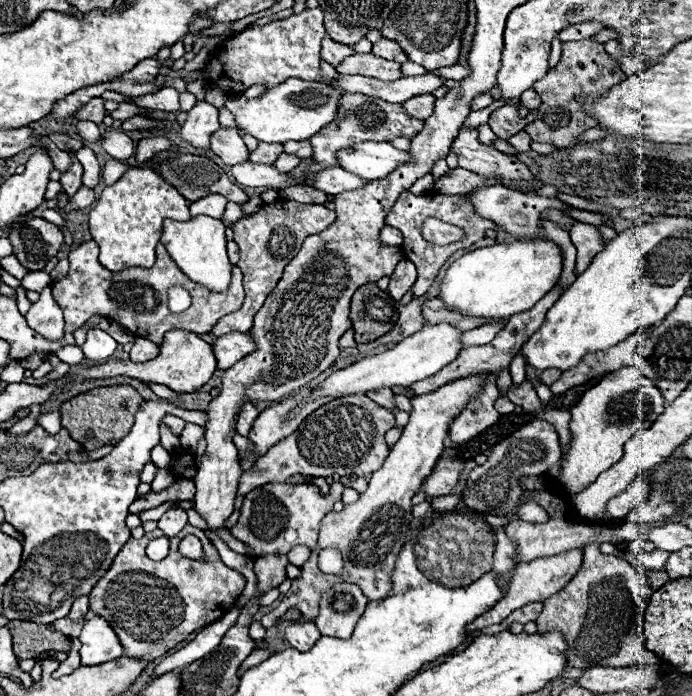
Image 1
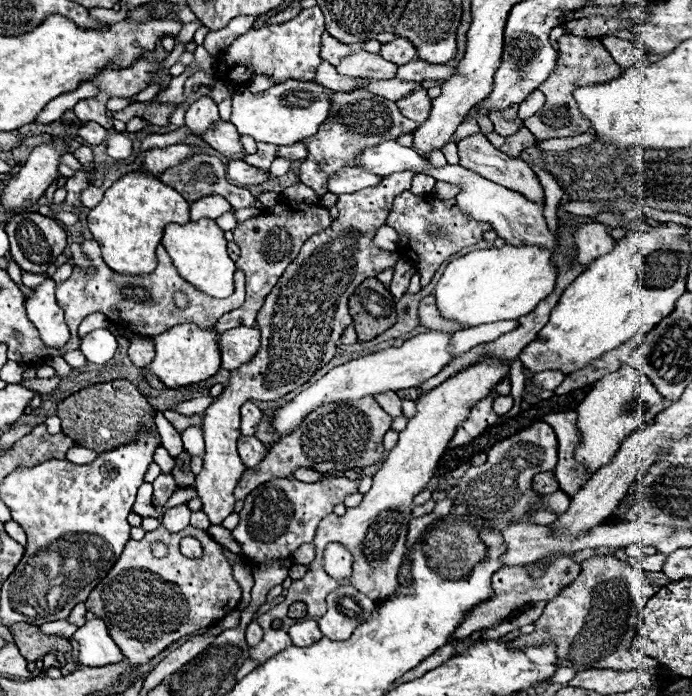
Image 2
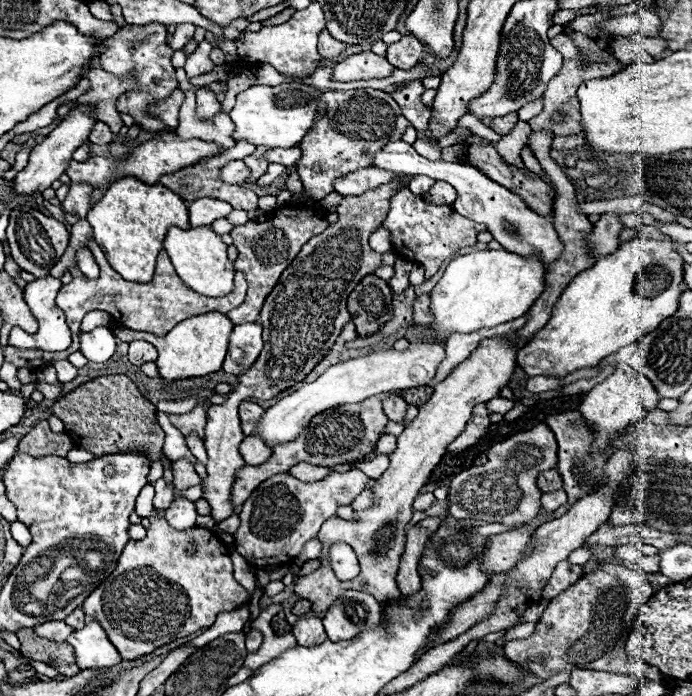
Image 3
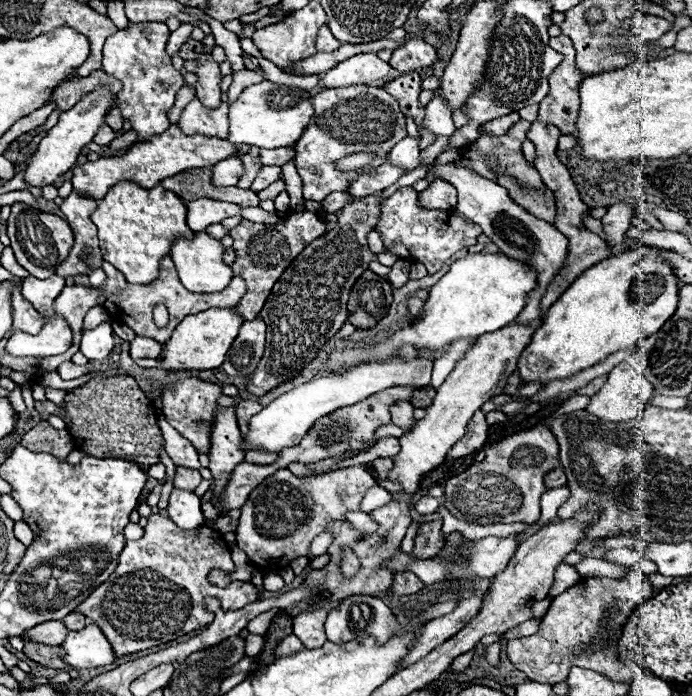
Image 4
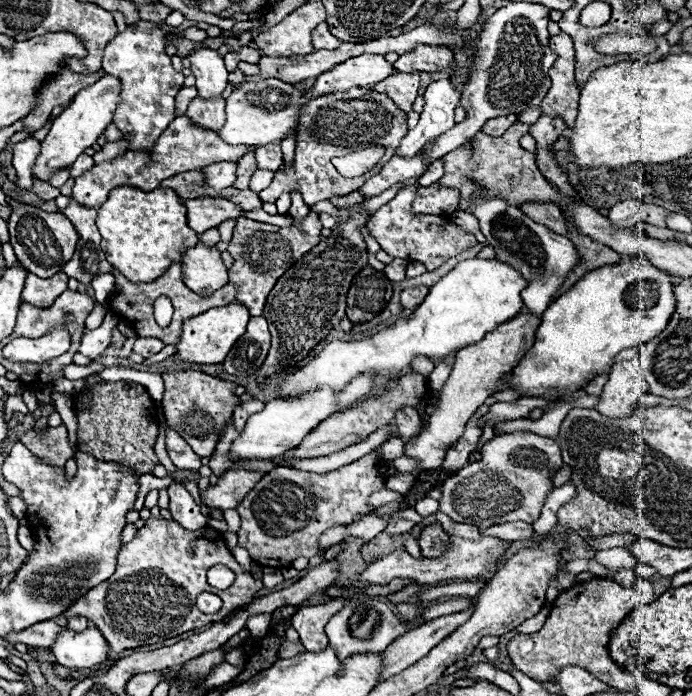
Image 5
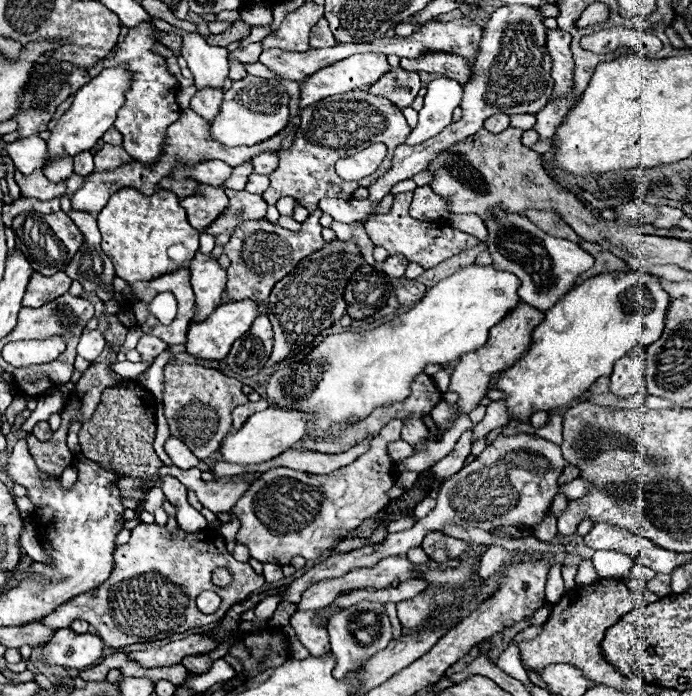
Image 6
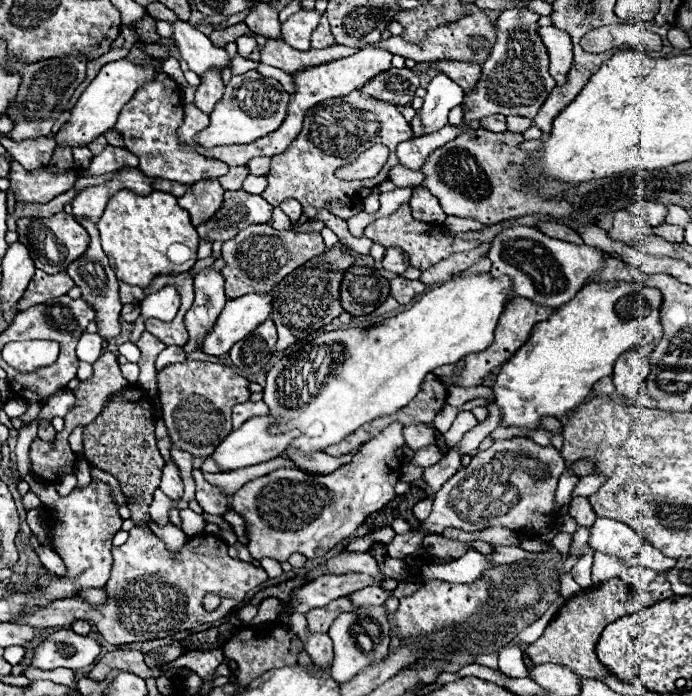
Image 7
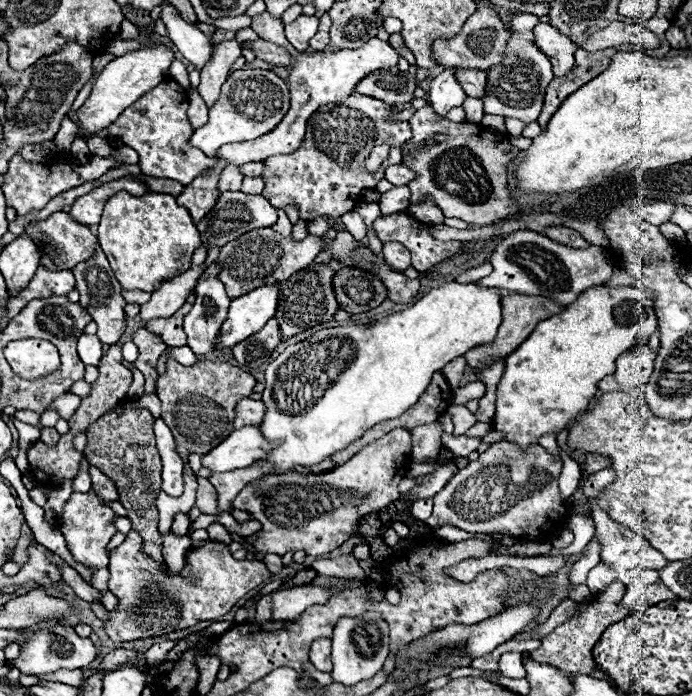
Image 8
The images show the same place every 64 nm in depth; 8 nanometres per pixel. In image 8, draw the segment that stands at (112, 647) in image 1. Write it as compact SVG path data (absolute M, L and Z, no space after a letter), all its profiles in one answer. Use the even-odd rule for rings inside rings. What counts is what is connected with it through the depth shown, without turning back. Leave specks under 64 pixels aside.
M48 626L48 628L38 628L28 634L28 638L20 644L20 656L14 660L8 660L12 668L18 668L26 676L40 676L40 674L52 674L56 670L76 670L76 668L86 668L94 658L98 650L92 644L90 638L80 638L74 628L70 626Z

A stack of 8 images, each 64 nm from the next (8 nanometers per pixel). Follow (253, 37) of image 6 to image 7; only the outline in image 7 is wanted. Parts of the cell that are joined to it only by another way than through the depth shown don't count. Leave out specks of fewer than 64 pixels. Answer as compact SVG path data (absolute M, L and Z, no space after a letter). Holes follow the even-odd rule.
M240 36L240 38L236 40L236 44L238 44L238 54L246 59L250 58L250 54L252 54L254 48L256 48L256 40L244 38L244 36Z

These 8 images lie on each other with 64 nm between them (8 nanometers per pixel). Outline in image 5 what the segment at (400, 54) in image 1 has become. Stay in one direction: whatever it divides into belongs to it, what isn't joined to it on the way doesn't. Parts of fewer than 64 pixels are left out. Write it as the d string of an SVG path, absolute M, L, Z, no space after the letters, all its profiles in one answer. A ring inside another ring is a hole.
M419 44L412 52L399 56L394 68L402 68L400 72L446 71L452 76L454 54L446 47Z

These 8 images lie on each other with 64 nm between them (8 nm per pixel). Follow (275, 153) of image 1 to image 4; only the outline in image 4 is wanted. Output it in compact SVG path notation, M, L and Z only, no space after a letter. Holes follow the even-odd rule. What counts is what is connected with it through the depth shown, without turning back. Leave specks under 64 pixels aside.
M252 148L248 154L240 156L242 164L244 164L244 176L240 178L240 182L236 184L238 188L250 188L252 180L256 178L256 172L260 170L260 158L258 158L258 148Z

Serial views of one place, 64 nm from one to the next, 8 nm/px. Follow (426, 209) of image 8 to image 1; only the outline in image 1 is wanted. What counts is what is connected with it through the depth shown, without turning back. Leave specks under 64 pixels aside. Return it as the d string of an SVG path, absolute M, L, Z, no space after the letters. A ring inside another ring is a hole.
M456 168L452 172L452 176L448 178L438 178L436 184L434 184L434 190L436 192L442 192L442 194L466 194L482 184L496 184L498 180L492 180L492 178L482 178L478 174L472 174L468 170L462 170L462 168Z

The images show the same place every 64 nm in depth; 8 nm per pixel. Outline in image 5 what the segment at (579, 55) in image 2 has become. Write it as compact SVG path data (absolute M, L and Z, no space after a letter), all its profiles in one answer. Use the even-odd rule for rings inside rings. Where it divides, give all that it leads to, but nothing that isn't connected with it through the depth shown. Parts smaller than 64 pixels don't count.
M564 32L550 36L550 48L558 56L550 70L552 88L540 106L542 112L552 112L554 116L564 116L566 126L572 126L578 108L578 86L574 80L574 48L572 38Z

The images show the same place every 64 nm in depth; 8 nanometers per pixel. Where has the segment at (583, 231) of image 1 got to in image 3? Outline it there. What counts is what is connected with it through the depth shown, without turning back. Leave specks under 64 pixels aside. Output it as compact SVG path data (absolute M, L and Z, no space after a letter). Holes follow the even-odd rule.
M618 212L602 214L600 220L592 228L592 252L600 252L600 256L604 256L604 254L612 254L614 250L618 250L620 246L618 236L622 228L624 224L620 222Z

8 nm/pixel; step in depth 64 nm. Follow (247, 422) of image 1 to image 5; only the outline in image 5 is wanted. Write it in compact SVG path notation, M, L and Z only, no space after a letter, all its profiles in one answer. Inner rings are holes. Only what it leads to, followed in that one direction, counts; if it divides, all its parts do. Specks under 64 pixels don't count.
M252 400L252 402L242 402L242 404L238 404L236 410L234 410L234 422L232 422L234 428L236 428L236 430L244 428L248 416L252 416L252 412L260 412L264 406L266 406L266 404L260 402L260 400Z

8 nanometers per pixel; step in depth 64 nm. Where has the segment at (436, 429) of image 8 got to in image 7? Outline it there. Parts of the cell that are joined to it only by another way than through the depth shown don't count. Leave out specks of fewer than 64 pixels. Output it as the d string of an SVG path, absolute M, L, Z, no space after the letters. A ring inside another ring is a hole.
M412 424L404 428L404 438L406 444L418 452L430 444L436 444L436 428L430 424Z

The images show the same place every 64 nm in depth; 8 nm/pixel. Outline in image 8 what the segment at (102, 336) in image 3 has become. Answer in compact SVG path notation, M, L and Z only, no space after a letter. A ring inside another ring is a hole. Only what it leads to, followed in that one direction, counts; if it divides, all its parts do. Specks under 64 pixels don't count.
M82 334L78 338L78 356L84 364L90 366L98 366L100 358L102 358L102 344L98 340L98 336L92 334Z

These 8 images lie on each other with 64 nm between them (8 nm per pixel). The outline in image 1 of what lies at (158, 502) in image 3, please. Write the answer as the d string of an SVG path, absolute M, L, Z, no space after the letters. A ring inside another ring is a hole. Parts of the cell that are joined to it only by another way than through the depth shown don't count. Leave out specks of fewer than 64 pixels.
M158 469L156 476L151 483L152 491L160 492L173 484L175 480L175 476L171 473L171 471L168 471L168 469Z

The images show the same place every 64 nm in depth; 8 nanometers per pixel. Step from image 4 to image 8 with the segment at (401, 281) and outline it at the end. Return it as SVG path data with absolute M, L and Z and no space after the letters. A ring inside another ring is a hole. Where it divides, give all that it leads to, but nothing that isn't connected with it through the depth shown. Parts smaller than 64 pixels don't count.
M386 242L384 250L382 250L386 262L396 268L398 272L404 272L410 266L410 252L406 246L402 246L400 242Z

